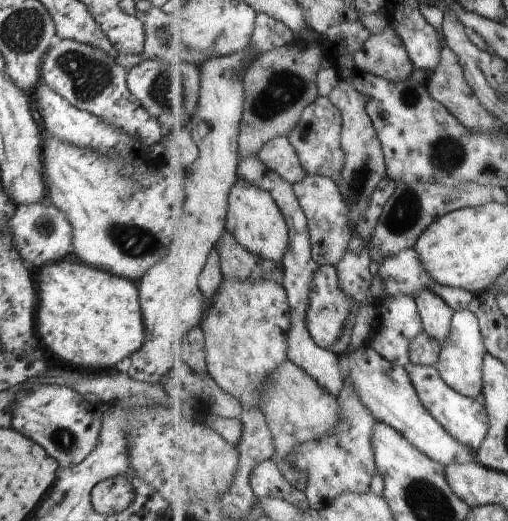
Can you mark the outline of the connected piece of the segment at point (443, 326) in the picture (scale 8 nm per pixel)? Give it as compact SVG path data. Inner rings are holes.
M426 287L417 294L427 329L439 339L446 340L453 330L457 310L434 289Z

